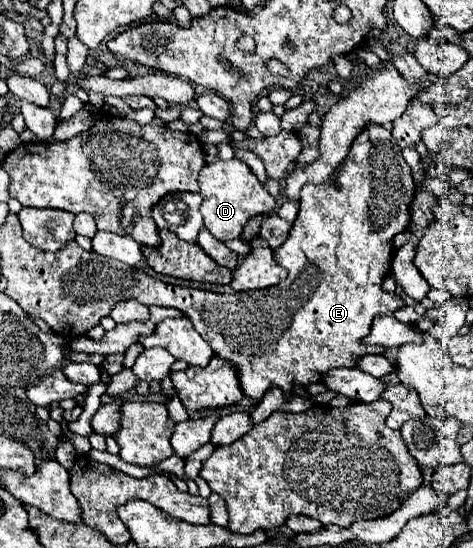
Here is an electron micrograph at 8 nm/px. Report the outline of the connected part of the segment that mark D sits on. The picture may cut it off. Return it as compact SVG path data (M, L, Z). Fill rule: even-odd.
M215 159L213 163L207 163L199 171L199 187L201 187L199 195L203 197L201 213L203 213L205 227L219 241L237 239L241 235L245 223L249 221L249 217L253 217L257 213L269 213L275 209L275 199L257 181L257 177L249 169L249 165L245 165L239 159L231 159L231 161Z

